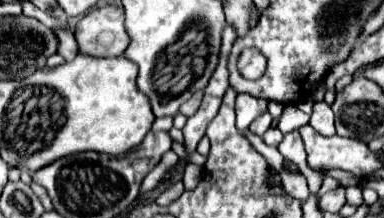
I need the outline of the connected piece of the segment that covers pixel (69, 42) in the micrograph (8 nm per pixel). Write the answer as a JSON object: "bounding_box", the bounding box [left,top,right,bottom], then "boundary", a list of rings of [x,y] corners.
{"bounding_box":[59,30,79,62],"boundary":[[[61,30],[59,32],[59,54],[65,58],[65,62],[73,60],[77,54],[79,54],[79,48],[77,48],[77,42],[75,42],[75,36],[71,32],[65,32]]]}

